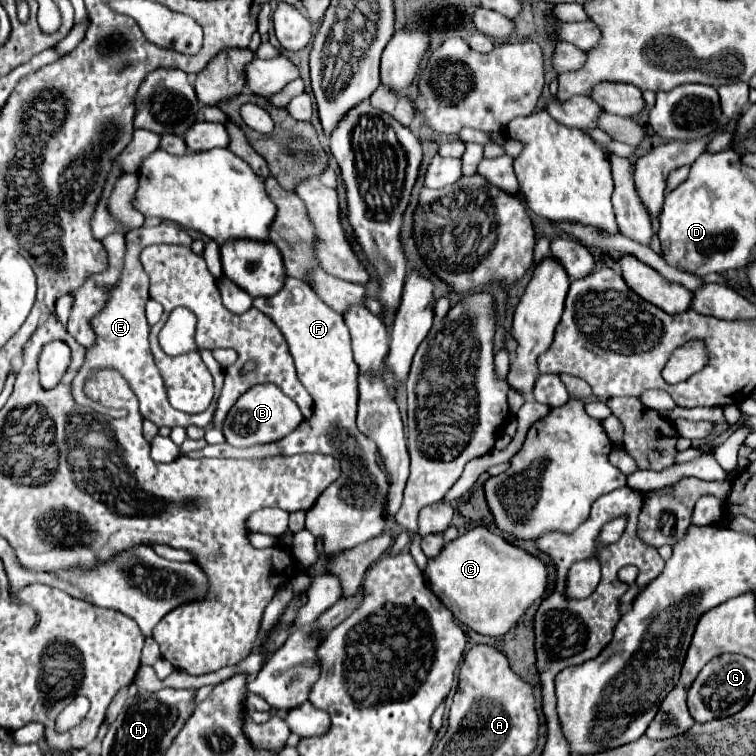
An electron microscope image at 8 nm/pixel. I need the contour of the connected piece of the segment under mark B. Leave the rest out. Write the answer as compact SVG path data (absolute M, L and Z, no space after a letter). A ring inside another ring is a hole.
M256 385L250 391L246 391L236 405L230 409L228 417L224 419L222 431L226 435L226 441L234 447L254 447L264 443L274 443L278 439L284 439L288 433L292 433L300 423L304 421L298 405L284 395L276 385Z

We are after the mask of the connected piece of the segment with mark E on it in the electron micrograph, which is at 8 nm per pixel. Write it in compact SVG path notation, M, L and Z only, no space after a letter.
M158 225L158 227L140 227L140 229L132 229L126 235L126 263L124 263L124 271L122 271L122 279L118 283L118 287L112 291L110 303L106 305L106 309L96 315L92 319L92 327L98 335L96 345L88 349L86 353L86 363L80 369L80 373L74 379L74 399L78 405L86 405L96 409L96 401L88 399L84 393L84 383L86 379L92 375L92 371L96 367L116 367L116 371L130 383L134 395L140 401L140 413L144 415L144 419L156 423L158 427L188 427L188 425L196 425L196 427L208 427L212 421L212 415L216 411L216 399L220 395L222 383L224 383L224 371L222 367L216 363L216 359L212 357L212 351L208 349L200 349L200 357L206 363L206 367L210 369L212 377L214 377L214 403L210 403L210 407L204 413L198 415L186 415L182 411L176 411L170 403L168 403L168 395L166 395L166 387L164 387L164 379L154 363L152 351L150 351L150 343L148 343L148 333L150 327L146 323L146 315L144 315L144 305L148 301L148 275L140 263L140 251L148 245L156 245L156 243L168 243L168 245L190 245L192 239L184 229L172 227L170 225Z

